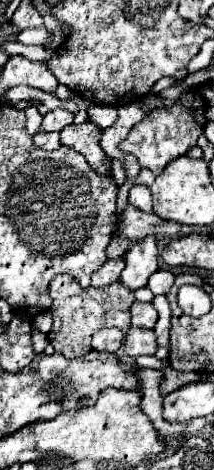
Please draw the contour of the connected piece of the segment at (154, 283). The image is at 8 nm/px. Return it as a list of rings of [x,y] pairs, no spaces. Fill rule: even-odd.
[[[160,269],[156,271],[150,281],[148,281],[148,289],[154,293],[154,295],[166,295],[170,291],[174,283],[174,273],[172,271],[166,271],[166,269]]]

